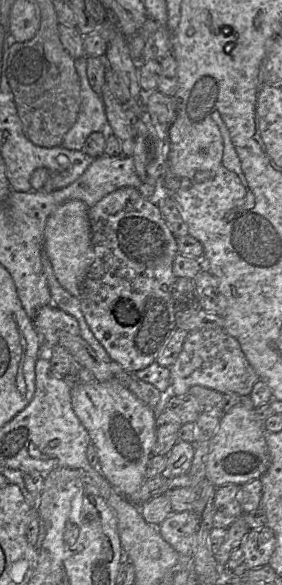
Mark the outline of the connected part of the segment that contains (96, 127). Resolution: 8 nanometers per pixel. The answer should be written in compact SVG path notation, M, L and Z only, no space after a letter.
M87 57L74 59L74 65L80 79L80 109L76 122L60 146L80 151L90 134L107 132L108 123L101 96L91 88L87 77Z

